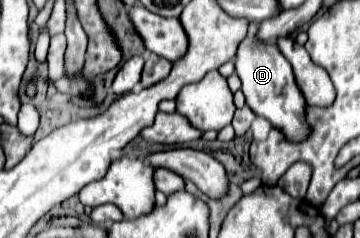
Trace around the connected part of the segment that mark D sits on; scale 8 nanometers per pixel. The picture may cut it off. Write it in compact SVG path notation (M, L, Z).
M253 22L249 23L247 40L239 44L237 50L237 64L235 64L235 74L241 80L241 90L245 94L247 106L257 114L267 118L273 128L281 130L283 136L291 142L301 142L309 136L311 128L305 120L307 112L307 102L303 92L297 88L293 68L289 60L281 54L281 50L275 44L263 44L256 37L257 27Z

